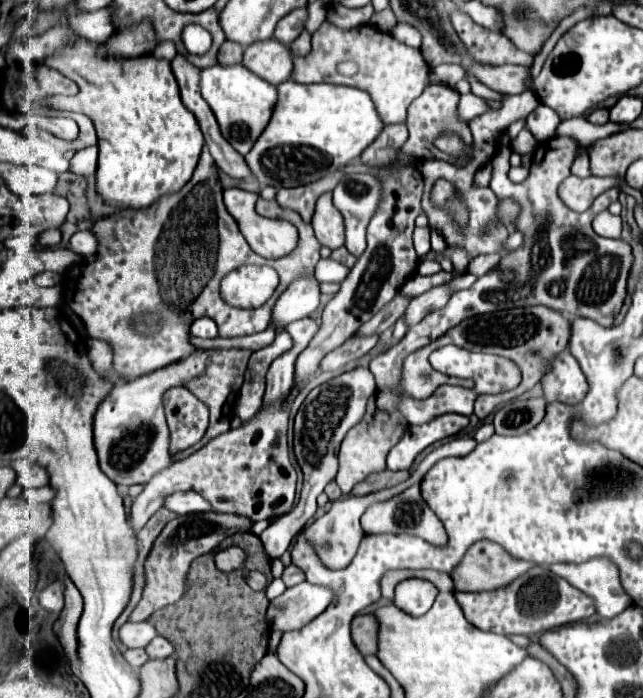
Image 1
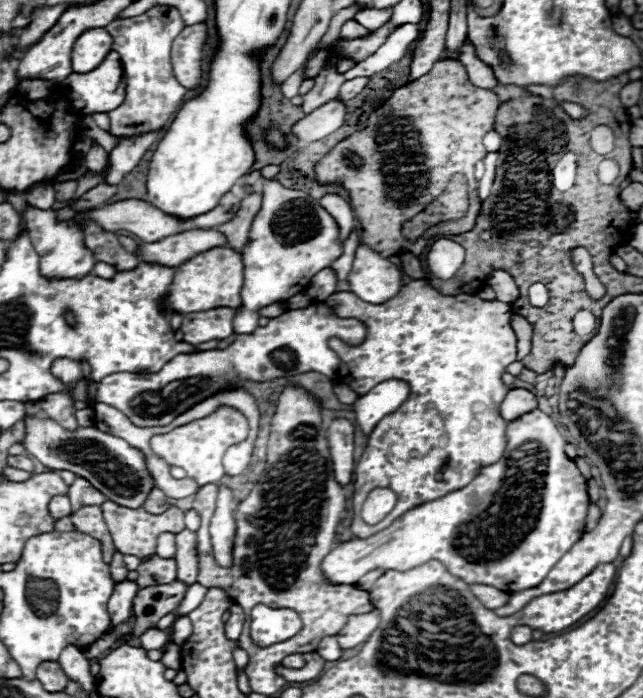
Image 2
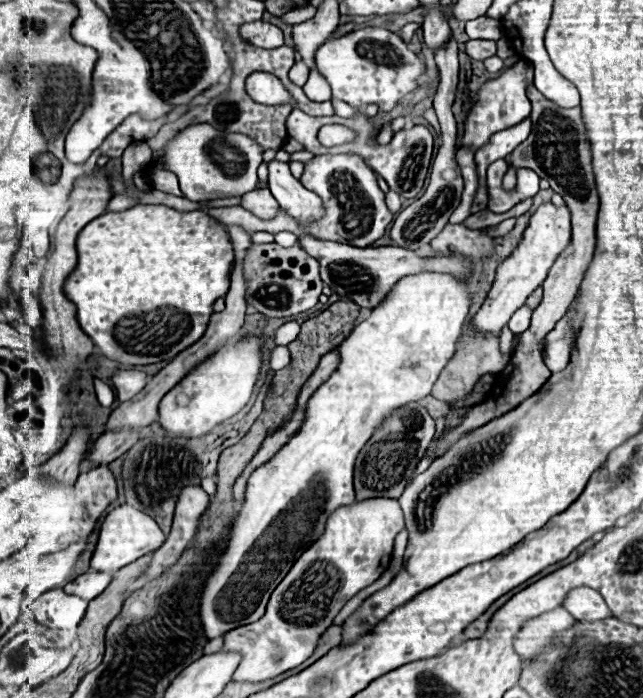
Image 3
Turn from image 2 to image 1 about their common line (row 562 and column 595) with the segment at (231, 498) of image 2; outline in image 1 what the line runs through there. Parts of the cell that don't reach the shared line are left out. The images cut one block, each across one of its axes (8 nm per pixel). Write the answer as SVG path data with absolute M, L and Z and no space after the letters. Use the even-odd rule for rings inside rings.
M608 210L600 212L594 218L594 232L598 232L598 236L604 236L604 238L620 238L620 232L622 232L620 216L612 216Z

